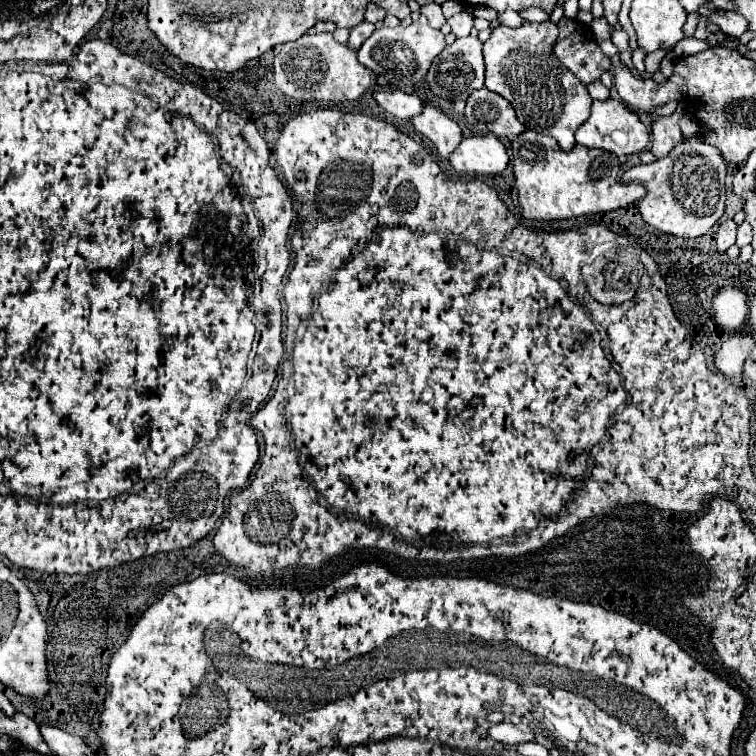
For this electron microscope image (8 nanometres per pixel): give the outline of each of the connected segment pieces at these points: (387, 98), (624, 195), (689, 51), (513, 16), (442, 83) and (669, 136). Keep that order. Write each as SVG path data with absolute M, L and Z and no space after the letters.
M375 91L373 97L379 107L383 107L387 113L391 113L397 119L411 119L413 115L419 115L423 107L423 101L413 93Z
M529 129L511 141L511 151L519 205L527 219L555 221L589 213L605 213L627 207L645 195L645 187L641 187L641 183L619 185L619 161L615 155L609 155L609 151L575 145L573 151L565 153L553 137Z
M689 37L689 39L681 39L677 45L675 45L675 55L677 57L685 57L685 55L695 55L699 51L705 51L709 49L711 45L707 41L701 41L701 39L695 39L695 37Z
M507 10L503 13L498 14L497 19L490 23L490 28L493 29L497 26L507 26L515 28L524 25L525 23L526 21L519 16L518 12Z
M473 35L457 39L453 45L447 45L437 59L433 59L433 65L427 71L427 83L431 85L433 93L439 97L445 97L449 101L467 99L475 89L483 87L485 79L485 63L481 53L481 41Z
M679 105L677 111L671 117L661 117L653 123L653 133L651 133L651 153L655 157L667 157L671 149L675 149L683 137L679 133L679 117L685 113L685 107Z

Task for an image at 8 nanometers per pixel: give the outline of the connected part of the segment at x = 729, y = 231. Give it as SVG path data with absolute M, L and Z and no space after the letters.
M727 219L725 223L721 223L719 231L717 231L717 249L719 251L725 251L729 249L733 243L735 243L735 233L737 233L737 223L733 219Z

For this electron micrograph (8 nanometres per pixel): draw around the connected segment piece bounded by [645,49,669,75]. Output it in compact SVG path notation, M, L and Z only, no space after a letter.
M657 49L657 51L653 51L653 53L649 53L649 55L645 57L645 67L647 67L647 73L649 73L649 75L653 75L653 73L659 69L661 59L663 59L667 53L669 53L669 49Z

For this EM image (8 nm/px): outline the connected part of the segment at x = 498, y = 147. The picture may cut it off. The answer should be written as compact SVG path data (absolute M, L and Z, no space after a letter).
M473 135L463 137L447 161L455 173L495 175L507 167L509 157L505 145L495 135Z

